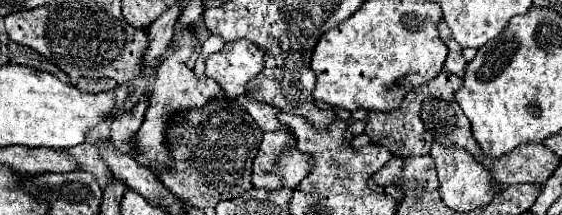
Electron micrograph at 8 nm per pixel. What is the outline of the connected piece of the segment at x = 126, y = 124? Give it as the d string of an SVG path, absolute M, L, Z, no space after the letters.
M142 94L134 107L132 107L132 115L114 117L112 129L110 129L110 139L114 141L116 149L120 149L122 153L130 153L130 151L132 151L132 147L130 147L128 141L130 141L130 139L136 135L136 131L140 129L147 107L148 98Z

